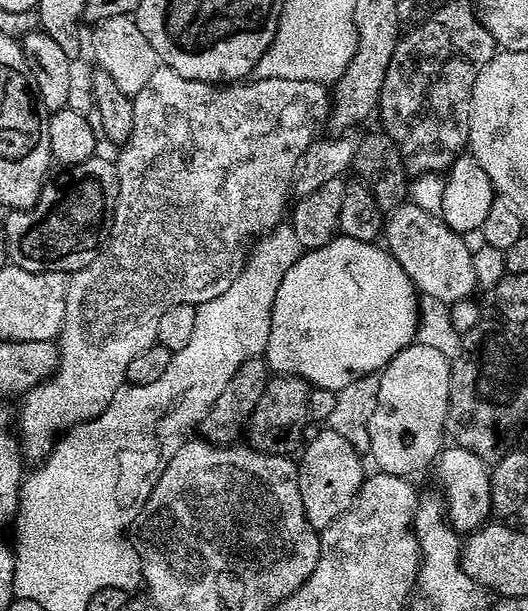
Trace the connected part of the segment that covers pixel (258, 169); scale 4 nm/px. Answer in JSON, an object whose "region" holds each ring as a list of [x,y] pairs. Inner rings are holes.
{"region":[[[158,64],[157,69],[151,74],[151,79],[147,79],[143,91],[136,93],[132,101],[134,127],[131,128],[130,137],[126,139],[124,145],[120,146],[118,153],[121,154],[115,157],[117,202],[111,218],[112,228],[108,230],[103,241],[103,248],[98,252],[96,259],[69,277],[65,322],[61,324],[61,332],[55,341],[59,354],[57,370],[42,385],[34,385],[28,393],[24,394],[22,400],[25,402],[21,405],[21,417],[19,413],[19,444],[26,462],[44,462],[53,449],[57,438],[65,430],[84,421],[95,419],[108,407],[115,391],[119,391],[122,385],[126,384],[125,376],[131,359],[135,359],[135,355],[139,355],[139,351],[147,351],[147,347],[157,344],[159,315],[163,315],[163,311],[167,307],[172,305],[202,305],[215,299],[215,295],[223,295],[223,291],[227,291],[227,287],[231,287],[231,283],[235,283],[239,271],[245,265],[247,246],[250,242],[258,235],[265,235],[276,230],[280,226],[277,224],[280,223],[281,216],[284,213],[286,216],[287,206],[291,201],[295,163],[306,151],[308,145],[318,139],[321,125],[323,129],[323,126],[328,122],[331,93],[322,82],[304,81],[303,79],[257,77],[246,80],[244,83],[229,84],[183,79],[183,75],[179,75],[179,71],[171,71],[171,67]]]}

